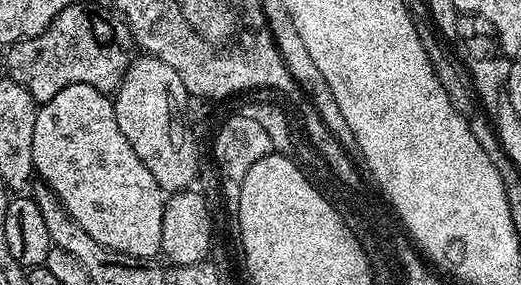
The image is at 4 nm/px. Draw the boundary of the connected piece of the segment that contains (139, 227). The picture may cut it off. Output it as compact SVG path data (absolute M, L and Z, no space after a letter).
M68 85L68 89L60 89L52 101L41 104L36 113L36 130L32 132L32 161L37 178L55 191L66 212L84 229L84 233L100 241L100 245L147 261L161 252L163 189L156 185L156 177L144 169L144 161L136 157L124 133L120 133L114 101L107 92L97 91L92 85Z

